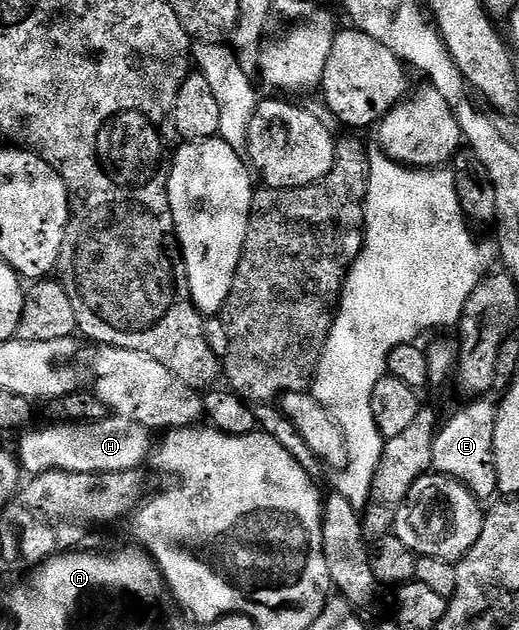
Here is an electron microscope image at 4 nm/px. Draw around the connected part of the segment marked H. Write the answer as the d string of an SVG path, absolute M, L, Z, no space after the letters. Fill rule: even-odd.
M108 415L103 421L85 425L50 423L47 426L47 429L31 428L21 434L16 461L23 474L37 475L53 469L69 473L123 473L144 465L152 452L151 430L132 423L132 419Z

